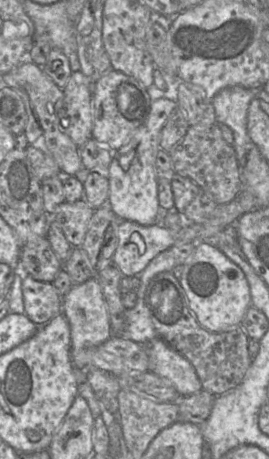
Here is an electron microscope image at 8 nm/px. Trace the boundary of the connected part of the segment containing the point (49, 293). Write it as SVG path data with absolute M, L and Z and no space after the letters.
M26 277L22 280L25 315L37 325L45 325L63 313L62 295L52 283Z

